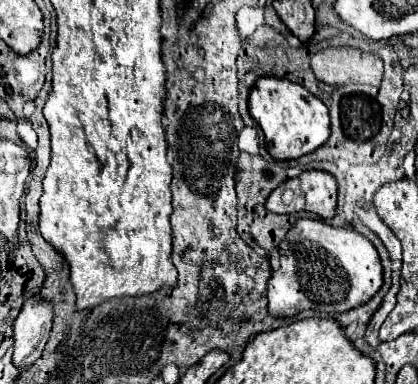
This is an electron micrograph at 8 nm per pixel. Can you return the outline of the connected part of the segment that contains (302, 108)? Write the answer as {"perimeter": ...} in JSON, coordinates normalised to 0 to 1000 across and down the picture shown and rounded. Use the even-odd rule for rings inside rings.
{"perimeter":[[[624,198],[596,240],[596,297],[634,349],[639,396],[658,417],[720,411],[787,359],[787,292],[730,224],[658,198]]]}

